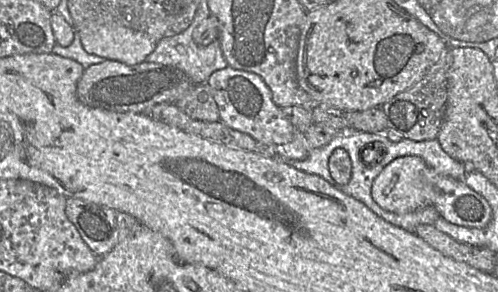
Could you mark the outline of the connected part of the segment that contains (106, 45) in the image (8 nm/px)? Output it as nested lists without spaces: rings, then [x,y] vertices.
[[[77,26],[76,30],[87,53],[129,66],[145,62],[157,45],[147,34],[125,27]]]

